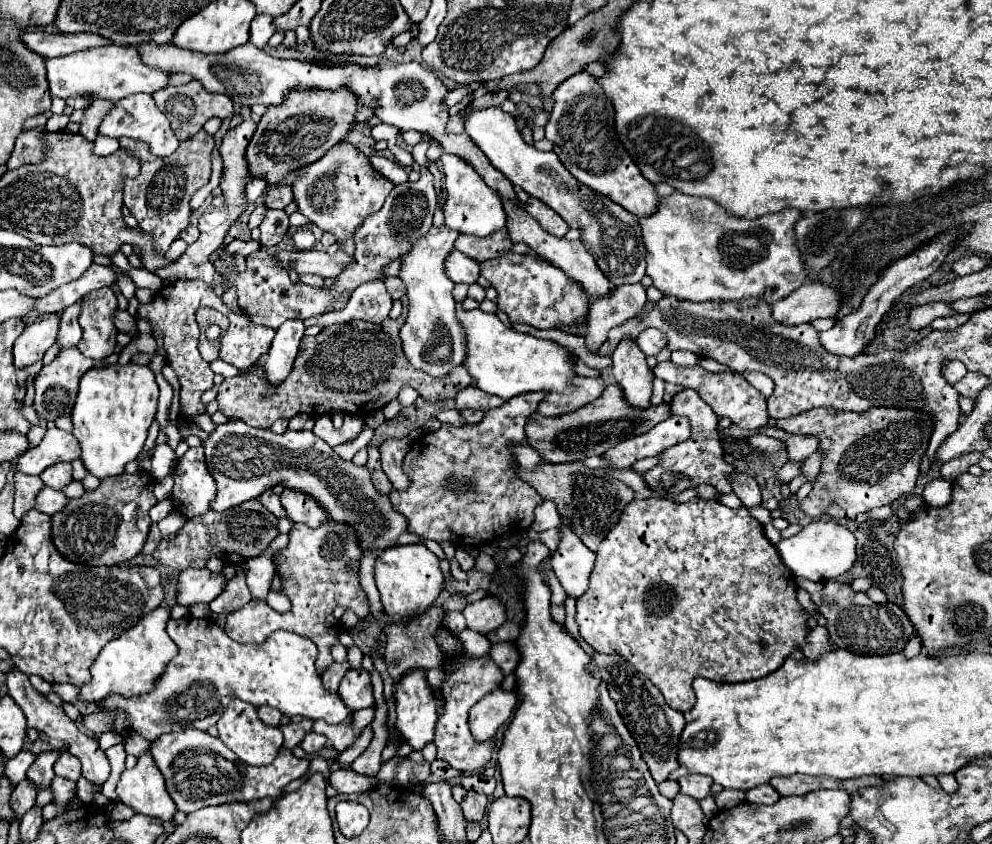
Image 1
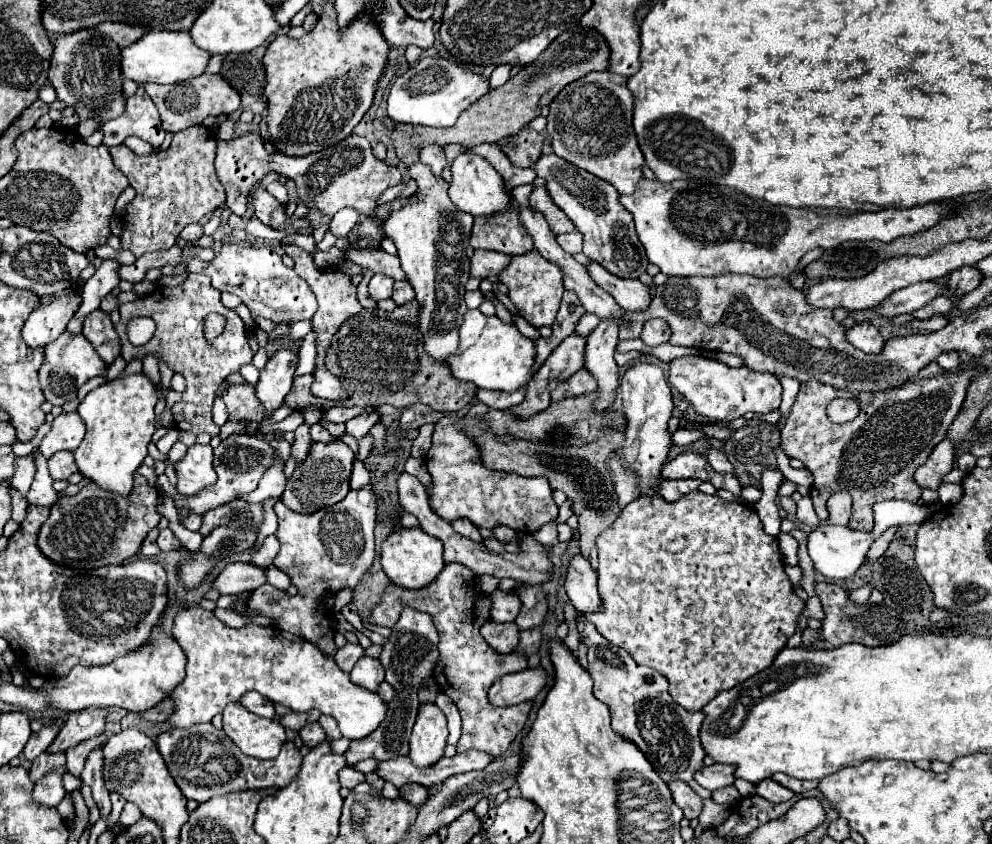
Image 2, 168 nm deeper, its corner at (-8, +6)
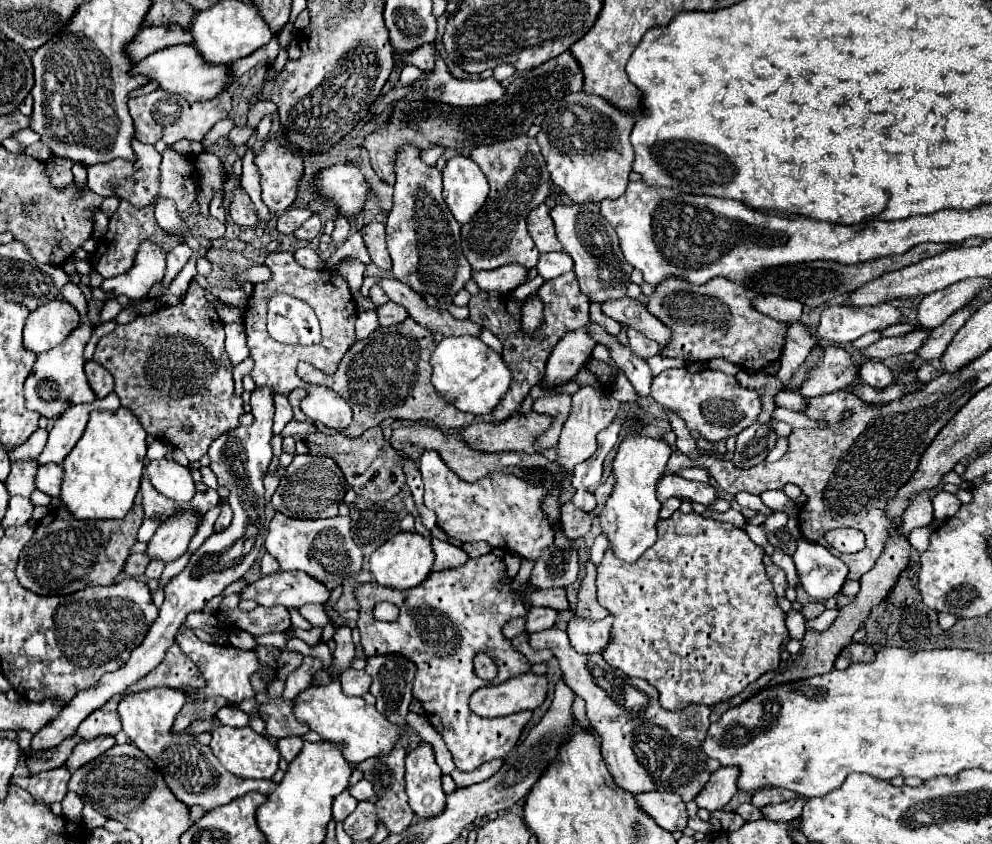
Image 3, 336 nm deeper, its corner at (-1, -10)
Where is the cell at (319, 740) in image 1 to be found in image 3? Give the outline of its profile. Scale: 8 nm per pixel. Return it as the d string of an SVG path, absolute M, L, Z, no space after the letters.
M288 736L288 738L278 740L278 752L286 762L292 762L302 750L302 746L304 746L304 740L298 736Z

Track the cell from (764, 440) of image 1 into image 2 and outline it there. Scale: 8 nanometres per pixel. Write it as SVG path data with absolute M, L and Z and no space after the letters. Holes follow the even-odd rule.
M957 366L949 372L937 374L935 378L911 380L899 388L887 388L883 392L847 392L841 388L831 388L829 384L821 384L819 380L809 380L801 384L801 390L791 406L787 422L781 430L781 448L787 458L797 458L805 464L805 468L813 474L815 482L811 486L811 500L819 520L827 520L827 498L835 492L849 492L853 498L853 518L849 520L849 528L861 532L873 532L873 504L881 500L909 500L919 502L921 490L913 484L913 472L929 458L931 450L945 438L947 428L955 420L965 400L967 386L975 376L973 366ZM833 398L857 398L861 402L861 414L847 424L833 424L825 410Z

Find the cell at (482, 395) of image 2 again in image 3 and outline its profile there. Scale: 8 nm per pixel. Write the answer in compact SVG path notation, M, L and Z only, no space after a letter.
M568 272L564 276L558 276L554 280L546 280L540 290L538 296L542 298L546 310L544 310L544 326L534 332L534 334L524 334L520 330L520 304L516 304L512 300L512 294L500 294L500 292L480 292L476 296L470 298L470 320L474 320L474 324L482 324L482 328L492 330L500 342L502 342L502 356L508 362L508 368L512 370L514 378L510 384L508 394L502 398L502 402L498 404L498 408L494 408L492 412L492 420L494 422L502 422L508 420L508 416L514 416L520 412L520 404L522 400L528 396L530 388L540 384L542 376L544 376L544 366L546 360L554 348L554 344L558 344L558 340L574 330L574 328L582 328L588 324L588 306L590 300L586 300L586 294L582 294L582 290L578 288L576 276L574 272Z

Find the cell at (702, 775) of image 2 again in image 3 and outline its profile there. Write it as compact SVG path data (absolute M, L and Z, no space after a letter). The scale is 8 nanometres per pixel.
M718 768L710 776L706 786L698 792L698 798L694 798L698 808L706 808L712 812L722 810L730 802L730 798L738 792L736 776L738 768Z

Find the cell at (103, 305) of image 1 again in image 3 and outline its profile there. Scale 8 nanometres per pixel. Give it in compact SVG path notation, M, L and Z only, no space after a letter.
M86 360L86 376L88 382L96 394L96 398L104 398L106 394L110 394L114 390L114 380L110 376L110 372L106 372L106 368L102 368L96 360Z

